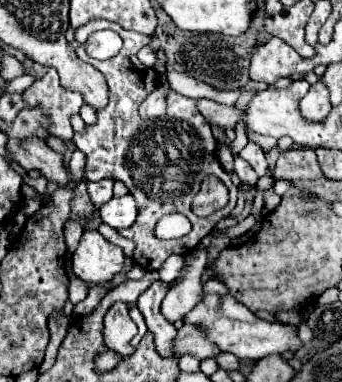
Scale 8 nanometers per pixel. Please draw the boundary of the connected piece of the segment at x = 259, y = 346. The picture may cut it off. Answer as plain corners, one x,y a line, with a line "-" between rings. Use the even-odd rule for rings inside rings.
211,278
203,284
205,298
183,318
185,324
199,324
207,330
207,338
215,342
223,352
231,352
239,358
249,358
249,360
259,360
269,354
283,354
283,352
297,352
303,342
297,336
295,326
279,324
279,322
267,322
257,318
247,306
237,302
225,282
221,278

